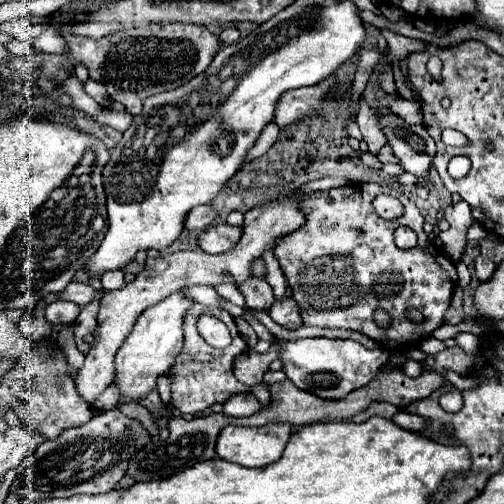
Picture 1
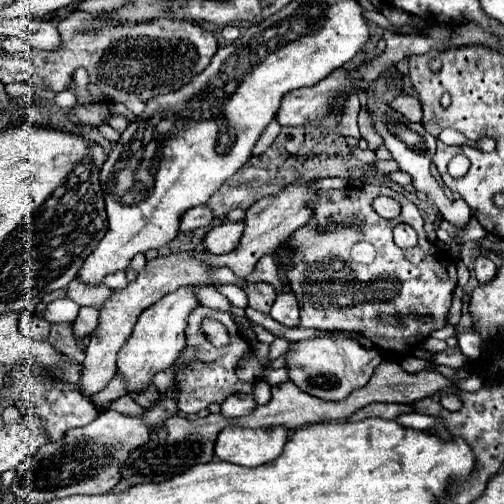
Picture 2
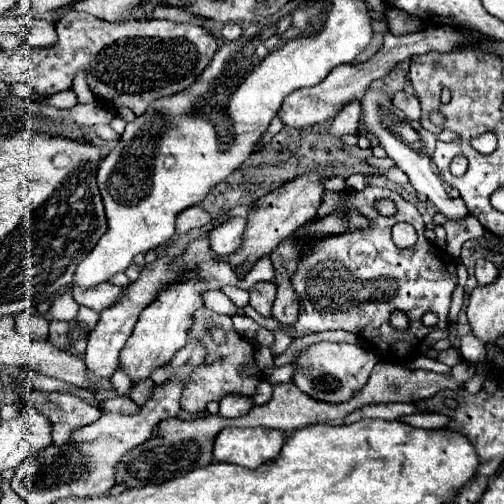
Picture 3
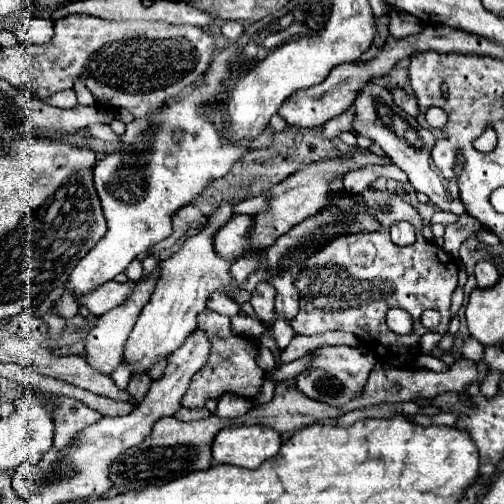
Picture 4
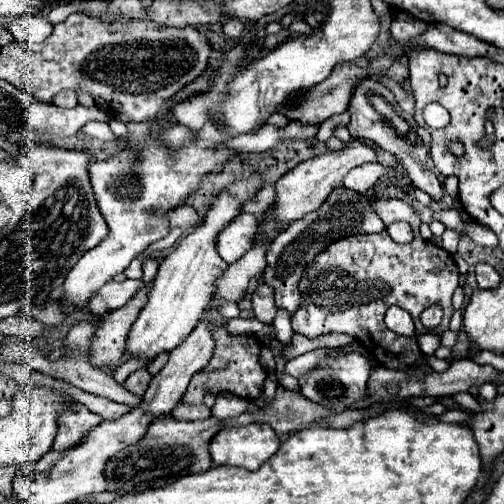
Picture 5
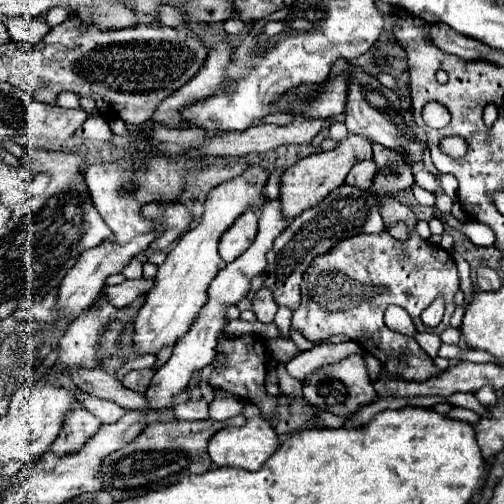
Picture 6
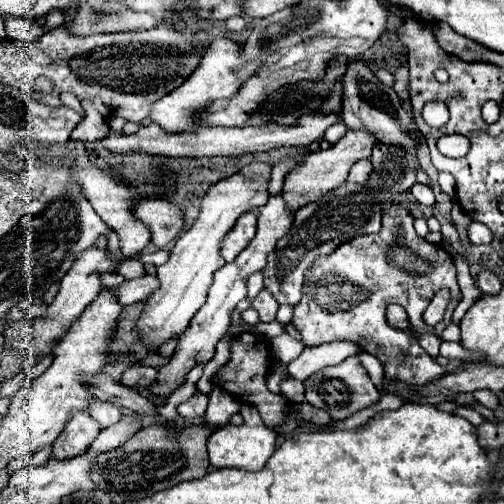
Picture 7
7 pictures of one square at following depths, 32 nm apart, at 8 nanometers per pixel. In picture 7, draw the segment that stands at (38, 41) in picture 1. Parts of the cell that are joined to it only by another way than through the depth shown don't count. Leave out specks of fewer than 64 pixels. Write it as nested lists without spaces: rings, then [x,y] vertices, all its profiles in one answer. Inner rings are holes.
[[[6,18],[4,30],[8,38],[16,38],[22,42],[34,42],[42,36],[42,24],[26,18]]]

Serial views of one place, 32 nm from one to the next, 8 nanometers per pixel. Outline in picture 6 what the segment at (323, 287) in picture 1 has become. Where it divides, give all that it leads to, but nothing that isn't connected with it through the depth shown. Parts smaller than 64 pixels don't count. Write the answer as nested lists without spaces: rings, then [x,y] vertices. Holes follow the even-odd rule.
[[[386,202],[382,206],[384,230],[380,234],[360,234],[342,240],[324,256],[312,260],[312,268],[304,274],[302,282],[302,302],[294,310],[292,328],[298,330],[308,342],[322,344],[334,336],[344,336],[356,342],[364,352],[376,356],[390,376],[402,376],[402,380],[424,382],[440,372],[432,358],[420,348],[412,336],[394,332],[384,322],[384,310],[390,304],[408,310],[418,332],[442,334],[450,326],[450,316],[456,308],[454,294],[458,292],[458,272],[456,264],[440,246],[422,240],[414,226],[418,218],[412,210],[400,202]],[[396,222],[408,226],[410,238],[396,240],[390,236],[388,228]],[[442,294],[446,300],[446,312],[436,328],[426,328],[420,322],[420,314],[430,306],[430,302]]]

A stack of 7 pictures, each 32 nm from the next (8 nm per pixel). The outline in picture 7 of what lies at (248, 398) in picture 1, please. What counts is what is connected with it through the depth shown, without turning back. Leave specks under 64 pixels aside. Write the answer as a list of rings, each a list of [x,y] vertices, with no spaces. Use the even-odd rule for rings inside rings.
[[[214,386],[212,394],[210,394],[210,402],[208,402],[206,414],[204,414],[204,422],[212,424],[212,426],[222,426],[238,410],[240,410],[240,402],[232,394],[222,390],[220,386]]]

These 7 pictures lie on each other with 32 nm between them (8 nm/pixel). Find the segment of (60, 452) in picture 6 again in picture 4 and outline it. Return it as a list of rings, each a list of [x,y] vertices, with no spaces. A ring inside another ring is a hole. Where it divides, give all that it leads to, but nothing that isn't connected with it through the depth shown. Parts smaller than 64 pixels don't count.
[[[60,396],[60,400],[52,402],[58,402],[54,406],[54,420],[56,420],[54,448],[66,448],[86,426],[102,418],[98,412],[90,410],[82,402],[68,396]]]

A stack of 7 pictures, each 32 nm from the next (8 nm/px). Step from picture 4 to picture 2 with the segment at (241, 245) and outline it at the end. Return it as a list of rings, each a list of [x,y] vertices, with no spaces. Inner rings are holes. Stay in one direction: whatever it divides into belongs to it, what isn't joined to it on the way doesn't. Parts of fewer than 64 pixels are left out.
[[[224,220],[220,226],[214,226],[204,236],[204,246],[208,248],[210,254],[228,254],[236,250],[236,244],[240,244],[242,230],[244,230],[244,220],[240,222]]]

